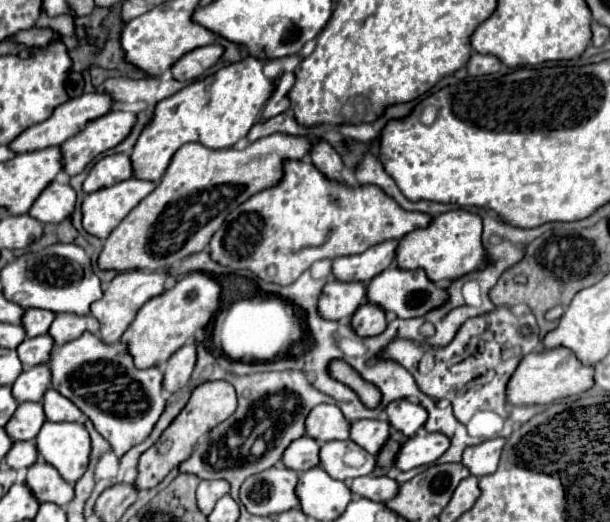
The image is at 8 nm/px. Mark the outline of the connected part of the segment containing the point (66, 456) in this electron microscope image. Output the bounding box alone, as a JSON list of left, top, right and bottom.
[36,422,90,484]

